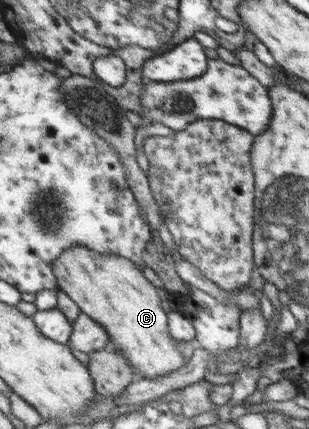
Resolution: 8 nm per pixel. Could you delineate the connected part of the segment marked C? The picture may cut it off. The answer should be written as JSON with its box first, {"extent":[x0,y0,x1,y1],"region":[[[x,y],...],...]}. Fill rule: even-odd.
{"extent":[55,245,187,379],"region":[[[73,245],[55,262],[55,275],[58,277],[60,290],[65,291],[80,306],[83,313],[107,329],[112,338],[112,348],[126,356],[136,379],[152,379],[185,365],[187,359],[182,354],[179,341],[170,337],[168,314],[173,309],[167,310],[167,302],[163,302],[163,294],[159,294],[159,287],[141,274],[139,266],[135,266],[133,262],[113,254],[105,256],[91,249],[85,245]]]}

